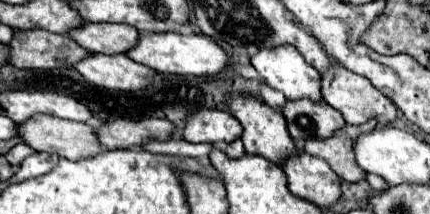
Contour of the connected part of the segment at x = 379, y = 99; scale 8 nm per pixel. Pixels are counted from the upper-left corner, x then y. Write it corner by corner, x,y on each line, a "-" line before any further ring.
333,65
327,73
323,73
321,81
323,81
321,91
323,91
325,103
341,111
349,125
361,125
361,123
367,123
369,119
375,119
377,123
385,125
385,123
393,123
399,115
397,105
387,95
383,95
377,87
373,87
373,83
367,77
351,73
341,65

